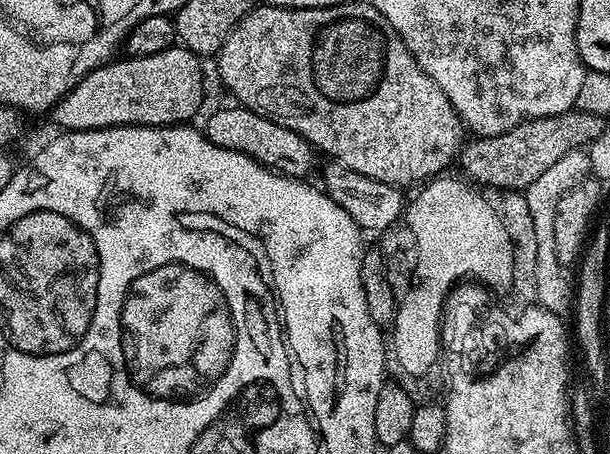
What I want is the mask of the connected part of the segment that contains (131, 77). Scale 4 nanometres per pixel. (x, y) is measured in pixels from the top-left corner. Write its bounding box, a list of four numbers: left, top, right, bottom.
[60,47,202,131]

